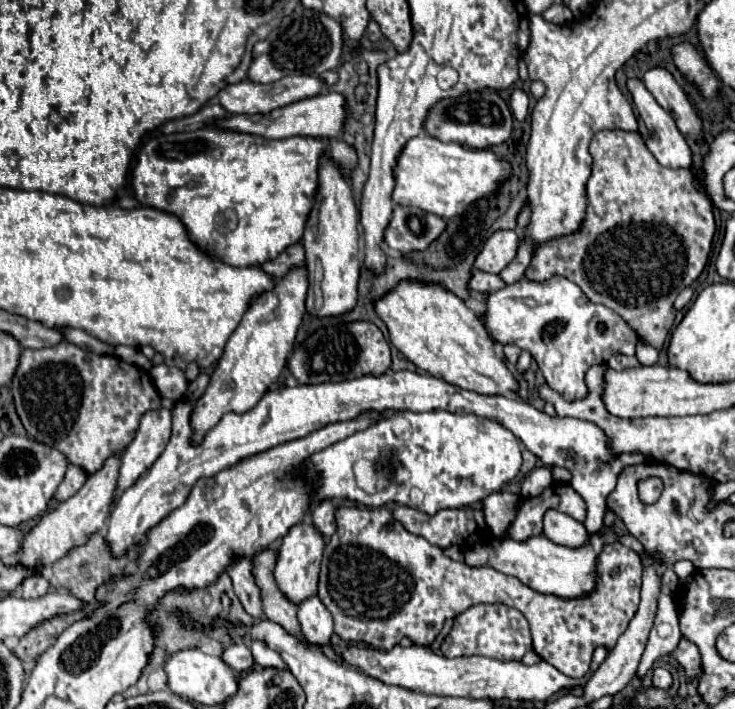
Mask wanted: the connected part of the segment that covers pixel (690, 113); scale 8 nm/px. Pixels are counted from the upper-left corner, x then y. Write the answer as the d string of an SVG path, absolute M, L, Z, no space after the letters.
M649 68L643 74L643 82L645 82L645 88L659 102L659 106L665 108L673 116L677 128L683 134L691 136L693 140L699 140L701 120L695 114L681 86L675 82L675 78L665 68Z

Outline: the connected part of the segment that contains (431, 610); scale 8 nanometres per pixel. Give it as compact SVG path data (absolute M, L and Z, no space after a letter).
M337 508L335 512L337 532L329 538L323 562L321 562L321 578L319 578L319 598L327 606L335 622L335 634L343 642L365 642L371 648L391 650L395 644L407 636L413 644L429 646L443 628L447 618L455 618L467 608L481 602L501 602L511 608L517 608L531 626L533 650L557 670L571 678L581 678L591 664L593 650L597 646L605 646L613 650L617 638L625 632L631 618L639 606L639 590L641 590L641 558L631 548L621 542L605 544L601 554L597 556L595 572L597 572L597 588L585 598L559 598L553 594L541 594L533 588L521 584L513 576L505 576L493 568L471 568L463 562L455 562L443 554L439 546L429 544L425 538L407 532L387 508Z

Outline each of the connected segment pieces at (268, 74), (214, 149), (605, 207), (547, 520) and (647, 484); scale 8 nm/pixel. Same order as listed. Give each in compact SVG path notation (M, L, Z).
M297 8L293 14L281 20L279 28L275 28L265 40L259 40L253 46L253 62L249 68L249 80L271 84L283 76L303 72L307 76L319 76L327 70L339 66L339 58L343 52L343 36L341 24L327 14L313 12L307 8Z
M199 128L181 134L155 134L145 140L137 152L137 162L131 174L131 186L139 204L173 212L189 232L189 240L197 248L209 248L217 260L233 266L259 266L279 256L287 246L303 238L305 220L315 202L319 156L327 154L339 168L353 170L357 156L341 140L325 138L283 138L267 140L253 134L241 134L221 128Z
M601 130L593 136L589 152L593 164L587 180L587 212L581 228L573 234L537 244L531 264L525 270L525 278L533 282L545 282L553 274L569 278L585 292L585 296L589 296L589 300L617 312L629 328L637 332L639 340L661 350L675 320L673 302L679 288L689 286L709 260L715 234L713 204L695 186L695 176L689 168L661 166L647 150L639 132Z
M555 508L547 510L543 516L543 534L563 546L577 548L583 546L587 540L587 530L581 522L573 520L569 514L557 512Z
M645 478L639 482L639 500L643 504L653 504L658 500L663 490L663 483L656 481L656 479Z

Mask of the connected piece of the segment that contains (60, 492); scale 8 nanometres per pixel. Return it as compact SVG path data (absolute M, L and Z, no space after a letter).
M69 464L69 466L67 466L67 472L65 472L65 478L63 478L63 482L59 484L59 488L57 488L57 492L55 492L55 498L57 498L59 502L69 500L69 498L85 484L85 480L87 480L87 472L85 472L81 466Z

